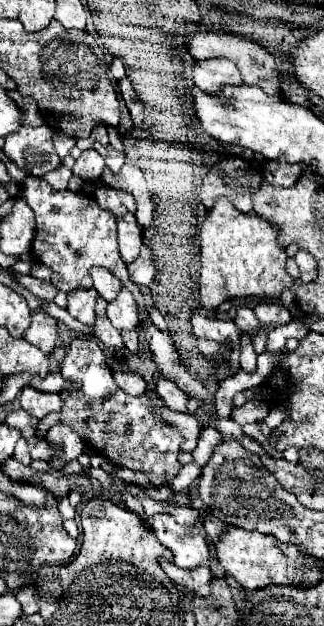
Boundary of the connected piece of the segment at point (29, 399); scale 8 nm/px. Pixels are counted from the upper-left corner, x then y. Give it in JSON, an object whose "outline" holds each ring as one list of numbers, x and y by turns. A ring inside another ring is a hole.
{"outline":[[33,387,21,389,19,401,21,401,21,407,37,419,43,419,51,411,59,411,61,405,63,405,59,393,41,393]]}

